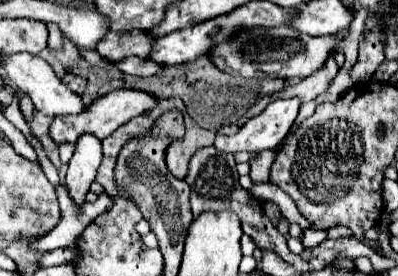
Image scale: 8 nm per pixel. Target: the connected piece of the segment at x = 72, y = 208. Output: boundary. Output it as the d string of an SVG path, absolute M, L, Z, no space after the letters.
M63 185L57 187L57 195L59 195L59 203L61 203L61 219L55 229L40 240L29 243L29 247L33 251L46 252L73 245L73 241L81 235L81 231L87 223L91 223L97 215L101 215L113 207L113 199L107 193L101 193L97 197L97 201L93 201L93 203L87 201L83 205L75 203Z

